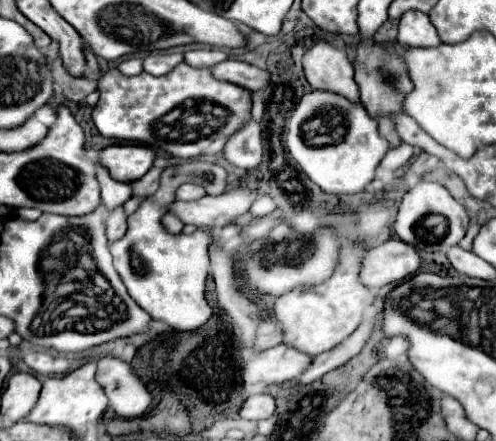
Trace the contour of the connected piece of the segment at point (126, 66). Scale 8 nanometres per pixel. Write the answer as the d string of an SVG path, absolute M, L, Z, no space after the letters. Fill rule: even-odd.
M125 58L117 68L125 74L125 76L135 76L135 74L141 74L143 72L143 66L141 66L141 58Z

